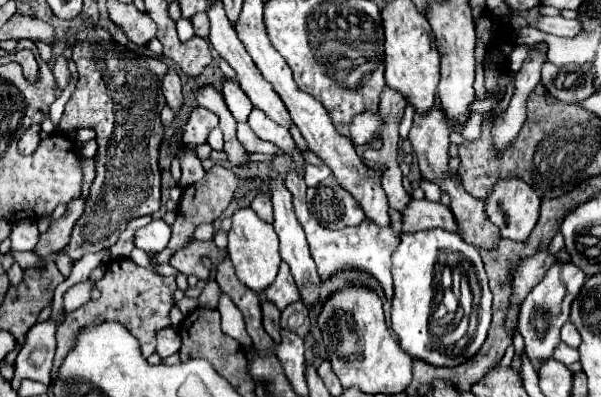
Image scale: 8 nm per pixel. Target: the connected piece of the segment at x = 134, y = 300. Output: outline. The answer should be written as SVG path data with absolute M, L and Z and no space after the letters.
M116 258L116 260L110 260L106 264L104 278L96 286L102 292L100 298L90 300L84 306L70 312L66 316L64 324L60 324L56 330L58 348L56 348L56 356L54 356L52 378L58 378L58 370L66 358L66 354L72 350L72 346L76 342L74 338L80 334L82 328L96 326L102 322L118 322L118 324L126 326L126 330L130 330L130 334L140 342L142 356L148 358L156 350L156 332L170 326L168 312L172 308L172 292L176 290L176 278L174 276L162 276L154 270L140 268L134 262Z

